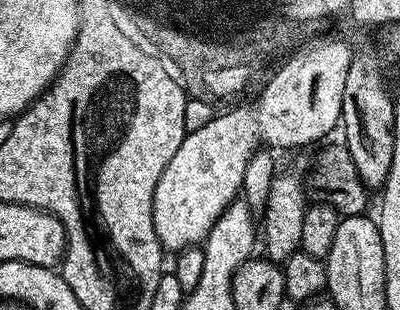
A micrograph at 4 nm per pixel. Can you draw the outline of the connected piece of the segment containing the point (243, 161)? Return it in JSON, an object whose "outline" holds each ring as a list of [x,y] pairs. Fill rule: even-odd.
{"outline":[[[217,116],[206,124],[195,127],[185,135],[179,150],[168,162],[166,169],[155,186],[153,198],[153,220],[155,234],[165,250],[173,254],[182,250],[197,246],[204,241],[212,228],[217,225],[217,220],[225,215],[228,204],[236,198],[237,192],[242,191],[245,171],[251,162],[253,153],[259,148],[259,132],[257,136],[257,124],[253,120],[244,120],[241,116]]]}

